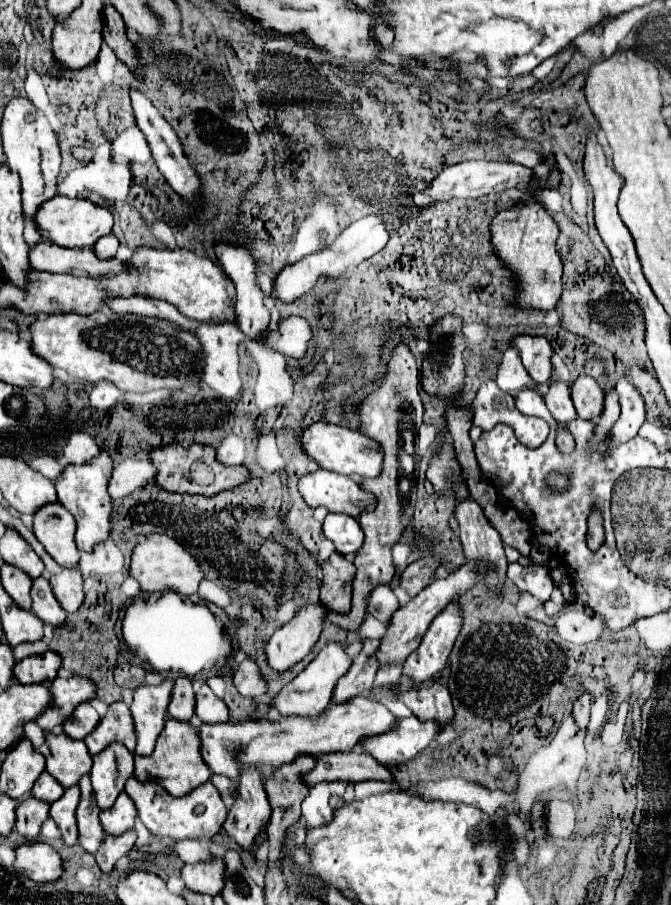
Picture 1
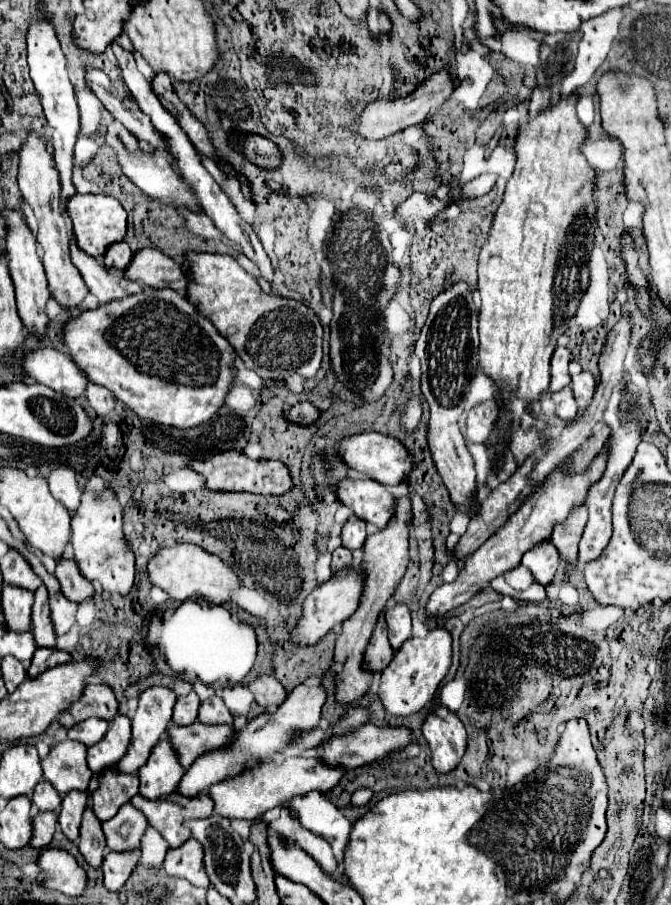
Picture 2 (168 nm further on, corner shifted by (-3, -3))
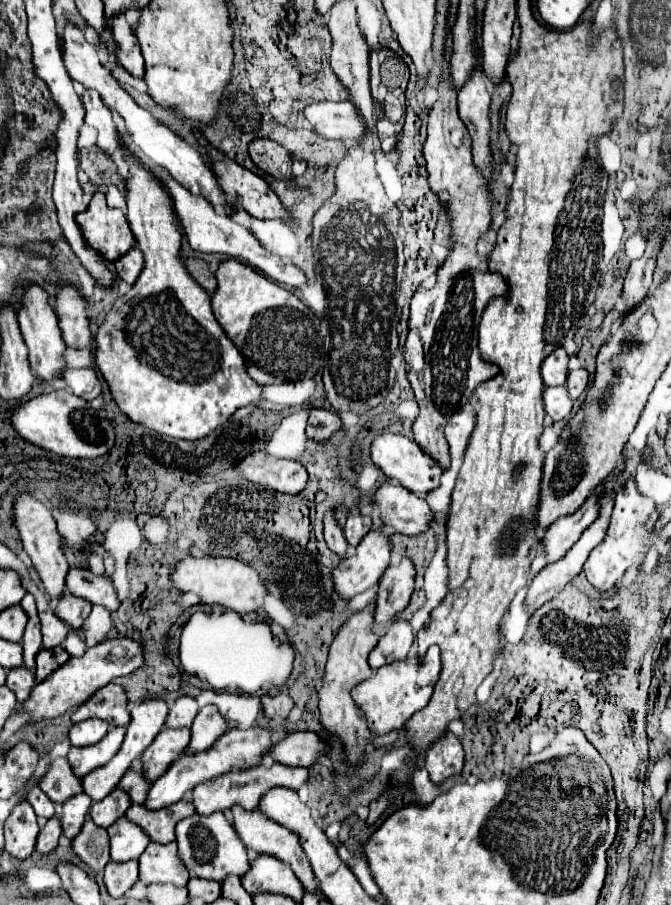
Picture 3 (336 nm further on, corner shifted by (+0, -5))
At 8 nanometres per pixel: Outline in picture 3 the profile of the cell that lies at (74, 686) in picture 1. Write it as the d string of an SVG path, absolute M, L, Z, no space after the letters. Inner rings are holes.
M109 683L101 687L91 699L87 699L77 711L73 711L73 723L85 721L89 717L97 717L107 721L109 725L129 725L131 715L127 711L127 695L125 689L117 683Z

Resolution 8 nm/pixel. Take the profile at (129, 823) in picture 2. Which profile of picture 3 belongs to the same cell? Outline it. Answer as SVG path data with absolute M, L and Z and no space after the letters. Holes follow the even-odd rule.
M125 817L117 819L109 829L111 837L111 859L113 861L131 861L139 859L139 855L149 845L149 837L141 827L129 823Z

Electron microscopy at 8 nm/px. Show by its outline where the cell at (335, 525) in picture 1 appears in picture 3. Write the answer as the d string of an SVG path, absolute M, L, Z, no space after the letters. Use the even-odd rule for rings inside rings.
M361 513L359 515L349 515L343 531L345 531L347 543L357 547L361 543L361 539L371 531L371 517L361 515Z

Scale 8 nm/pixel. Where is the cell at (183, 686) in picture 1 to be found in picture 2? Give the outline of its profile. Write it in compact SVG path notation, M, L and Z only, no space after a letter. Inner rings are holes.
M190 691L186 697L178 697L178 703L174 707L174 723L192 725L198 719L198 707L200 707L200 699L196 691Z

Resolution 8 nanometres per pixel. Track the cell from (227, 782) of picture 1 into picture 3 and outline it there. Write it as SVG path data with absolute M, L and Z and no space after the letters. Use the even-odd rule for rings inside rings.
M281 763L273 765L257 765L243 771L229 771L225 775L219 775L217 779L209 779L207 783L199 783L193 789L193 805L199 815L211 815L215 811L225 811L233 805L247 807L249 811L257 809L257 803L265 791L271 787L287 787L287 789L299 789L303 783L307 783L309 771L305 767L287 767Z

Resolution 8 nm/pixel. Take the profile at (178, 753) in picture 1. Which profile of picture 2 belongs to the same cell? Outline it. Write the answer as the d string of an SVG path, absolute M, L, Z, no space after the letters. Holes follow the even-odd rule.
M162 739L150 753L146 765L138 771L140 795L148 799L160 799L178 791L178 785L186 769L180 765L178 753L170 739Z

